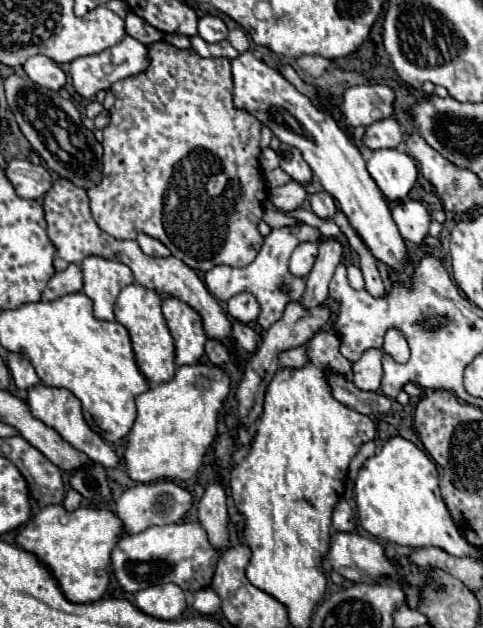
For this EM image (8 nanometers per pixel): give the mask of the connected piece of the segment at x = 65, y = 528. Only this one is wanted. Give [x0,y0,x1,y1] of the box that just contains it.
[16,505,124,603]

